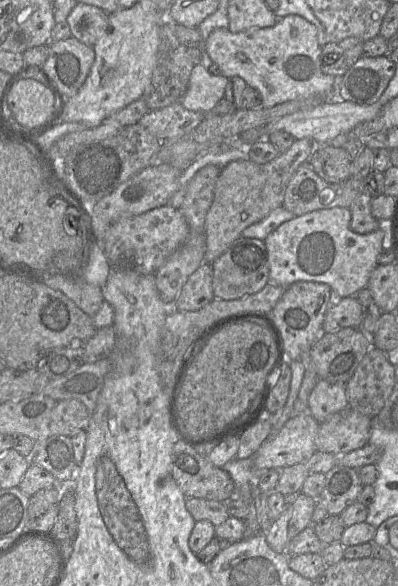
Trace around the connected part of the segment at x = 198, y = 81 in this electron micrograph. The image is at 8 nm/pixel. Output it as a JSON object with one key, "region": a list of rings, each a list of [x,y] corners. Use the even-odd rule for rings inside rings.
{"region":[[[201,63],[195,65],[180,104],[188,110],[206,113],[223,98],[228,81],[223,75],[211,74]]]}

